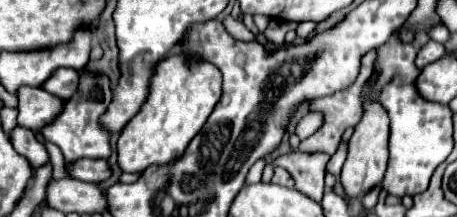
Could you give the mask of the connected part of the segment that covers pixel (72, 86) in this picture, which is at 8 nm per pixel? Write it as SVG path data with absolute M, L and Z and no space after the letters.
M58 68L52 74L52 80L48 80L48 84L44 88L62 100L68 100L76 94L78 86L80 86L80 72L78 70Z

